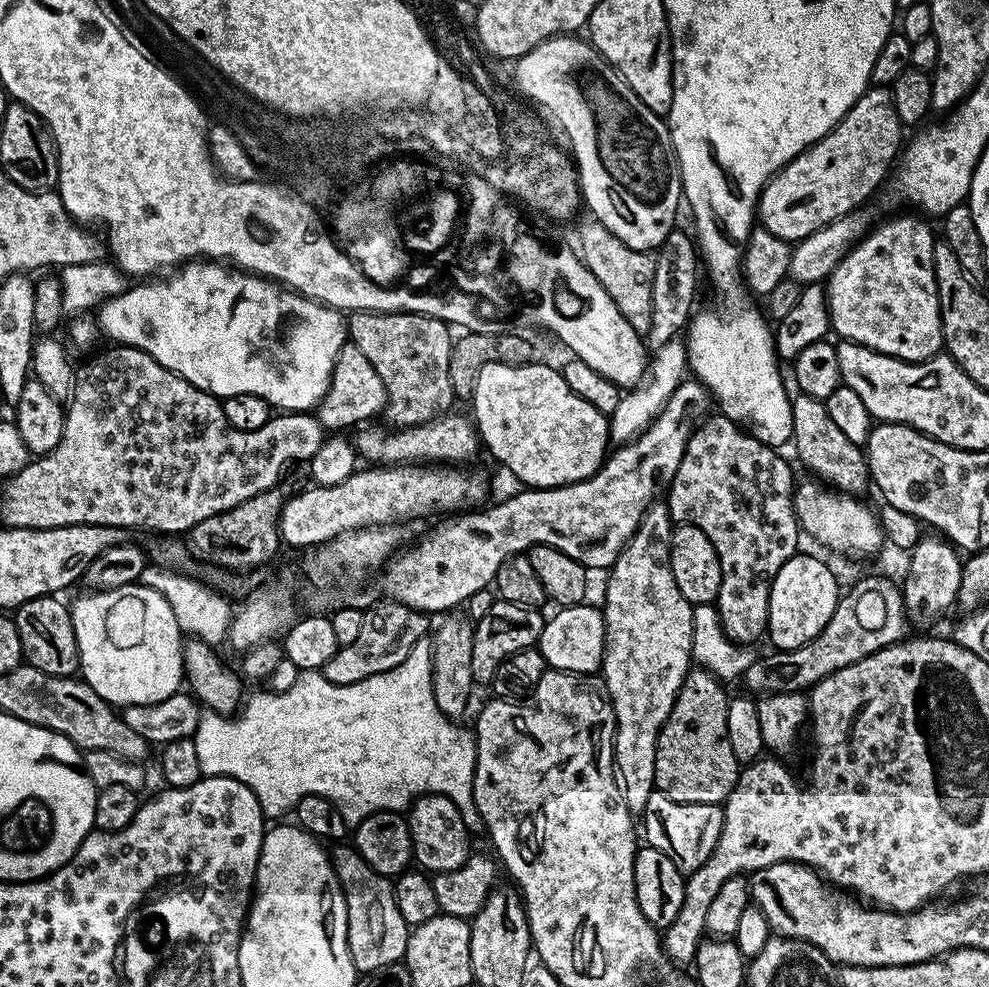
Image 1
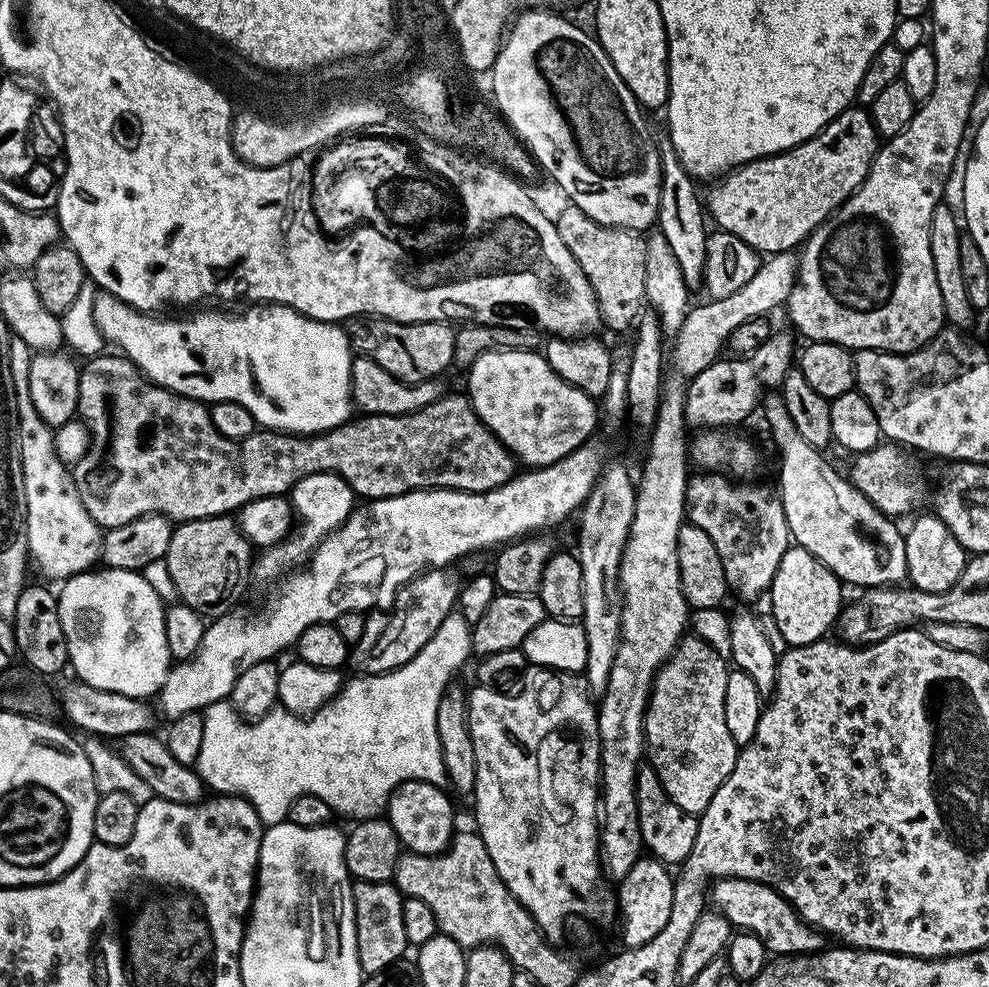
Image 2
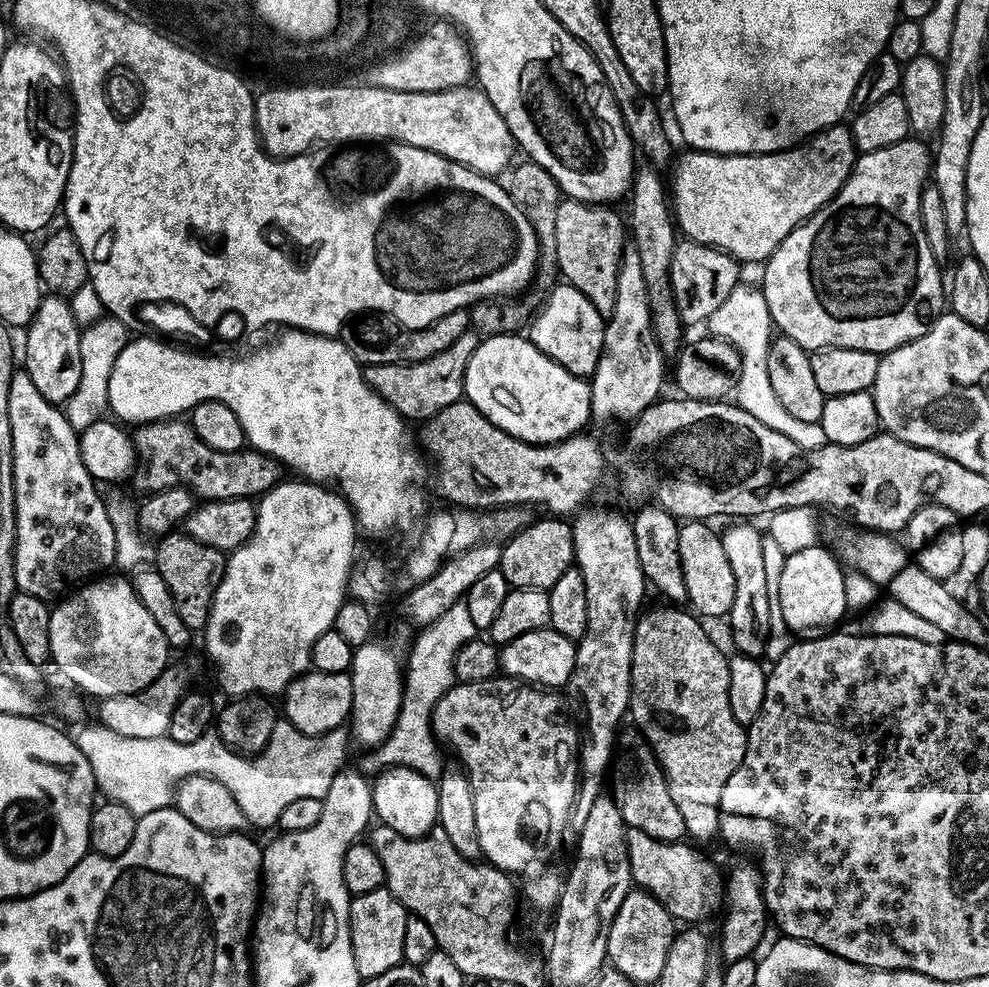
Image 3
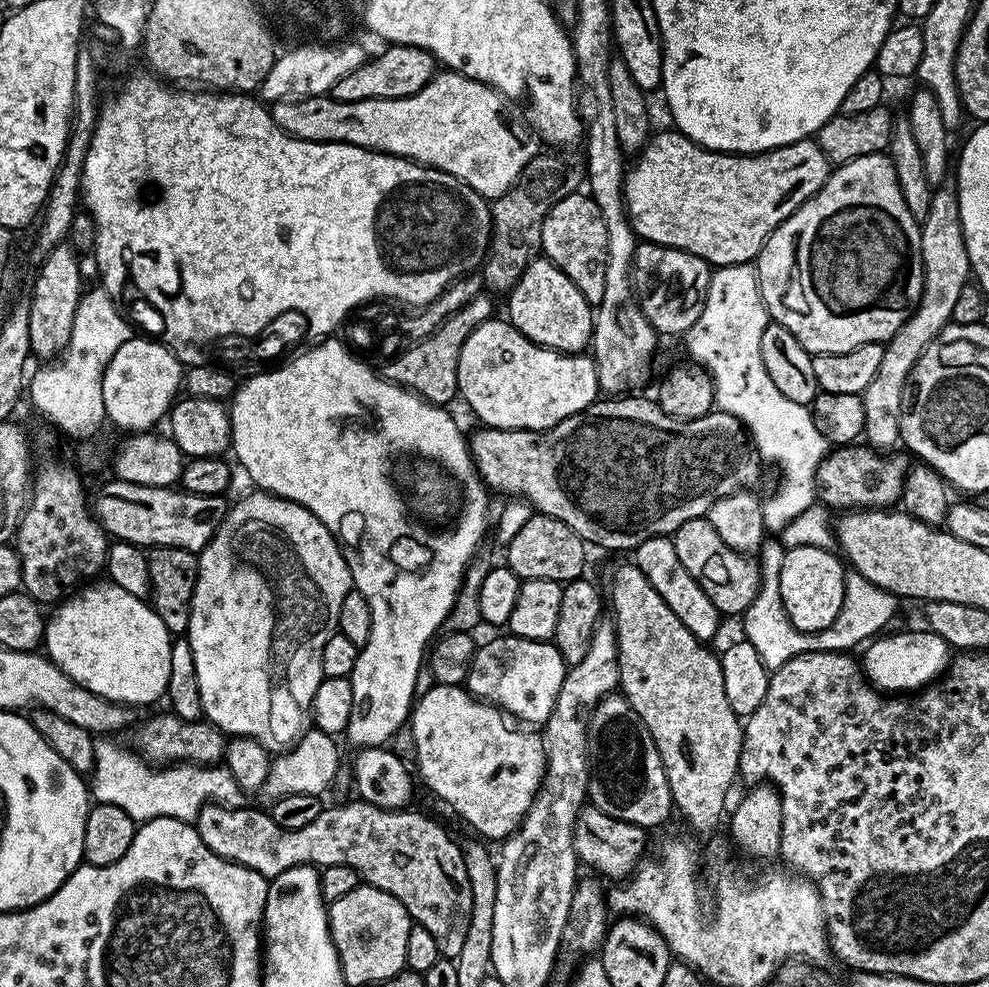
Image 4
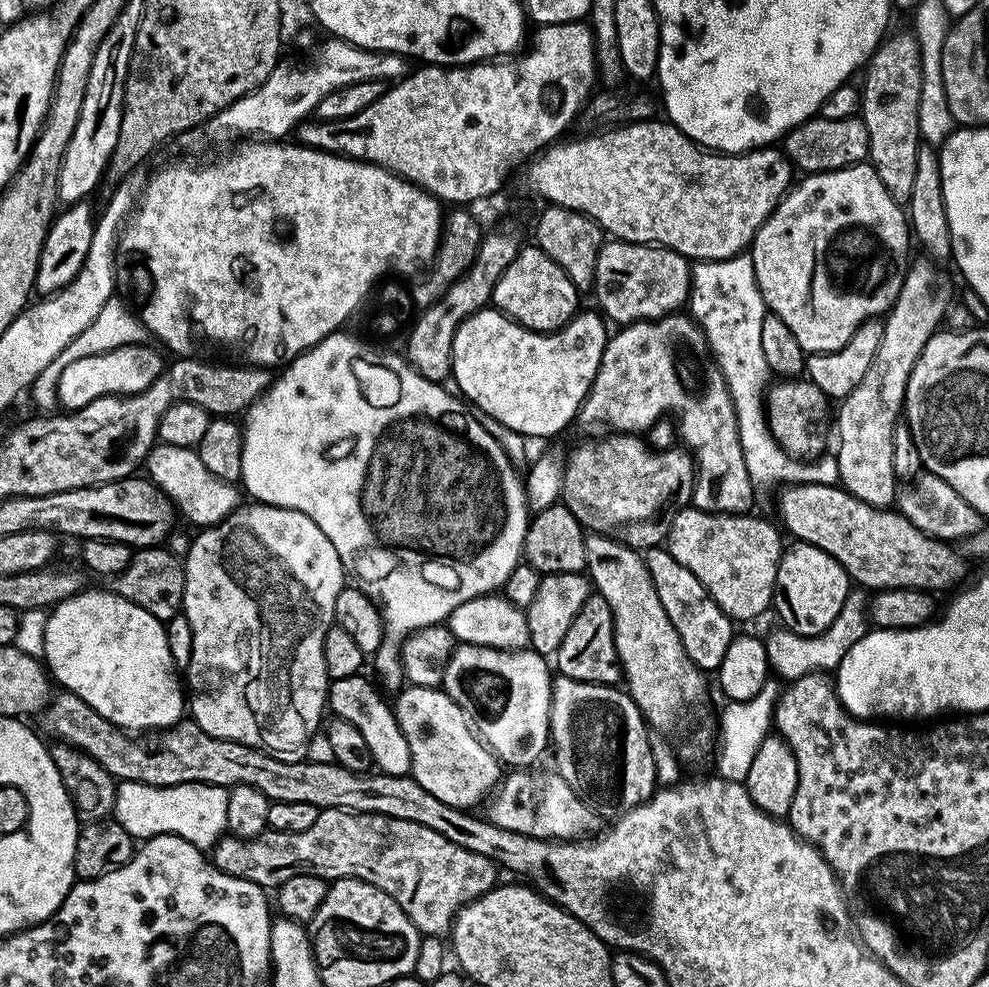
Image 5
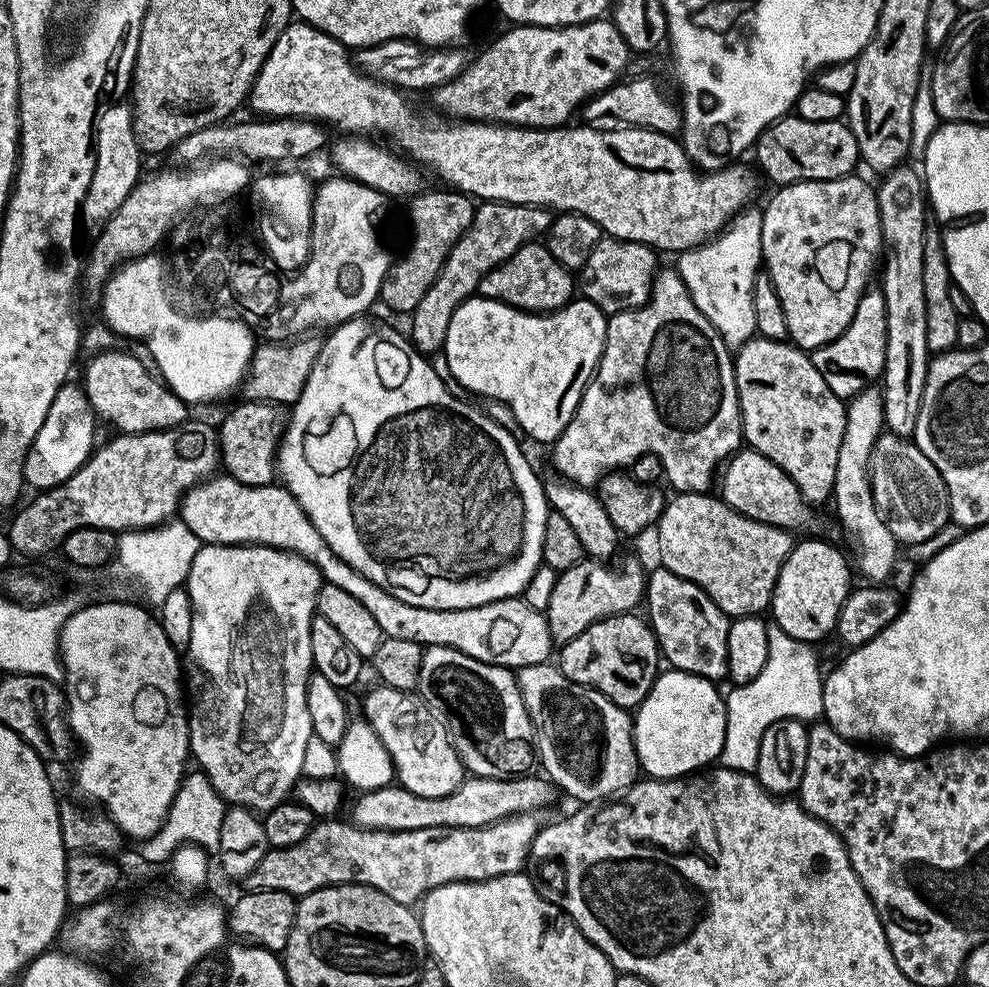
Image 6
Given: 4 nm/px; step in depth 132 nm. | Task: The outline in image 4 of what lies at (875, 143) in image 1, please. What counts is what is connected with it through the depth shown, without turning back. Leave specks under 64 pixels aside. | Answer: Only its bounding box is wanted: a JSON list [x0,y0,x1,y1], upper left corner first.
[624,130,830,266]

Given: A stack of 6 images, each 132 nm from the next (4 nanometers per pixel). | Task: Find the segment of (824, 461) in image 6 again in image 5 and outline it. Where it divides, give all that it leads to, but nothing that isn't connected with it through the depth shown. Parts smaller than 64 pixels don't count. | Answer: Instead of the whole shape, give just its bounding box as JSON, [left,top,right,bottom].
[766,378,830,458]

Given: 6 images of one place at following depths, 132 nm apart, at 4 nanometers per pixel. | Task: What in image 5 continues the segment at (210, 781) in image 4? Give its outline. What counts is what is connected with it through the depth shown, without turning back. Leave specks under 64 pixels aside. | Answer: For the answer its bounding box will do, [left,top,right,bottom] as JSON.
[114,780,228,850]

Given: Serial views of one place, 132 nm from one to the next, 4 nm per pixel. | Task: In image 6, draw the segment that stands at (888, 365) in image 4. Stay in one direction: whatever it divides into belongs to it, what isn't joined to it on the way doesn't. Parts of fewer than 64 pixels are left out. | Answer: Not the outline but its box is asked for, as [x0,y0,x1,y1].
[831,386,898,582]

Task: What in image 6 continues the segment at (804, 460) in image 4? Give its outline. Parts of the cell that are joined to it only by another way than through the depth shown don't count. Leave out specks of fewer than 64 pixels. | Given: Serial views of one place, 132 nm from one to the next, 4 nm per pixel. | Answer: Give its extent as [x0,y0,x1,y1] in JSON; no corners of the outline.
[674,206,762,349]

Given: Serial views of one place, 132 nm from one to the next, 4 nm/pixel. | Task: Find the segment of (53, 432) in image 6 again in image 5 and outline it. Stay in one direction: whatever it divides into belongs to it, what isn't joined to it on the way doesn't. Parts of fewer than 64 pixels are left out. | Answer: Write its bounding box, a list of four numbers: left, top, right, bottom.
[58,343,166,410]

